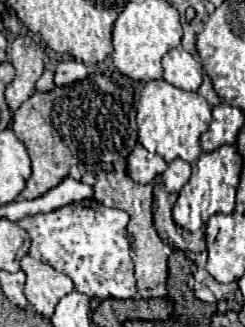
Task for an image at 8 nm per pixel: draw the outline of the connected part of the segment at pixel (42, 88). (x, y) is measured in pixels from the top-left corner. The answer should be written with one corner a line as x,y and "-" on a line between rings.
44,71
44,75
36,81
36,91
50,93
50,89
56,89
56,85
54,85
54,73
52,71

